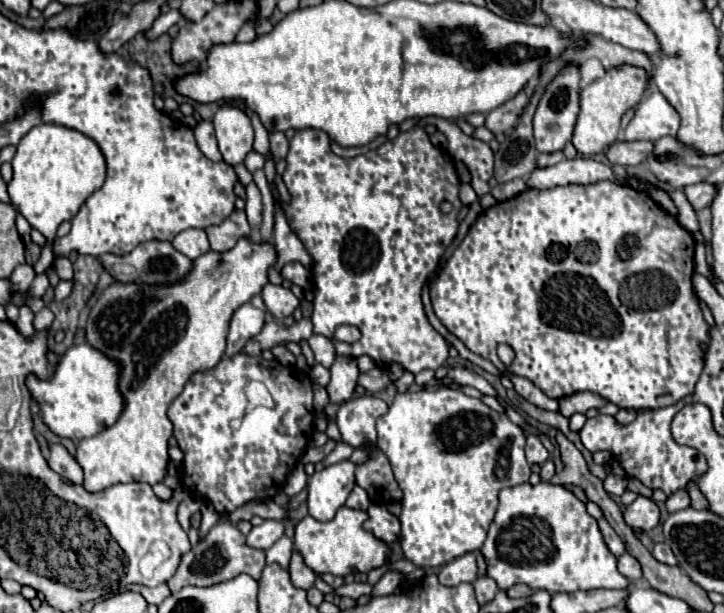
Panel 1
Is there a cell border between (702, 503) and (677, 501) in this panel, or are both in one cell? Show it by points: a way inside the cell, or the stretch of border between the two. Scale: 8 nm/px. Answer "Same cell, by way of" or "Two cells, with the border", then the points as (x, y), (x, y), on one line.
Two cells, with the border (686, 489), (691, 498), (691, 506)

